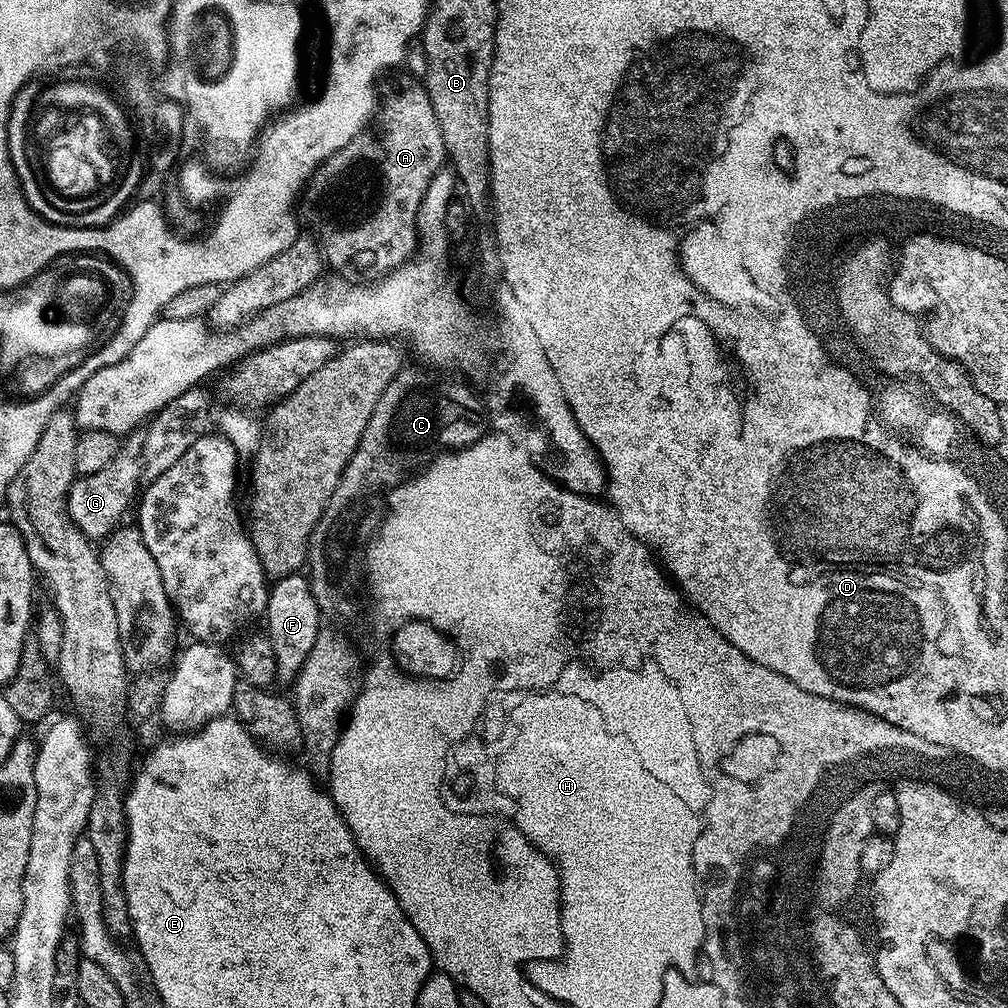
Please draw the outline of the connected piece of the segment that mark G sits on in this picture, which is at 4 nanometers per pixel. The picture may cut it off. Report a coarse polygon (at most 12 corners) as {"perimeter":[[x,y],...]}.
{"perimeter":[[144,432],[77,475],[68,513],[89,540],[111,536],[142,486]]}

